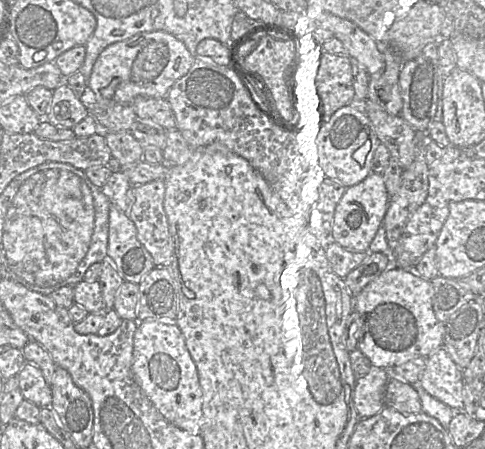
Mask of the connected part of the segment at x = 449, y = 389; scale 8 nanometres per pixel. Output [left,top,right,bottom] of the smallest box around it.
[418,348,463,410]

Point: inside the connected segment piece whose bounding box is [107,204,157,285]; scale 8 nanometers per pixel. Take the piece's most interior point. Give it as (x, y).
(133, 262)

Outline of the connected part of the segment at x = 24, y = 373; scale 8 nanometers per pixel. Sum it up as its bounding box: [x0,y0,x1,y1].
[16,363,51,408]

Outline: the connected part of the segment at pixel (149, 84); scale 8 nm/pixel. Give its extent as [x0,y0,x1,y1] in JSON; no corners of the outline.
[88,31,195,104]

